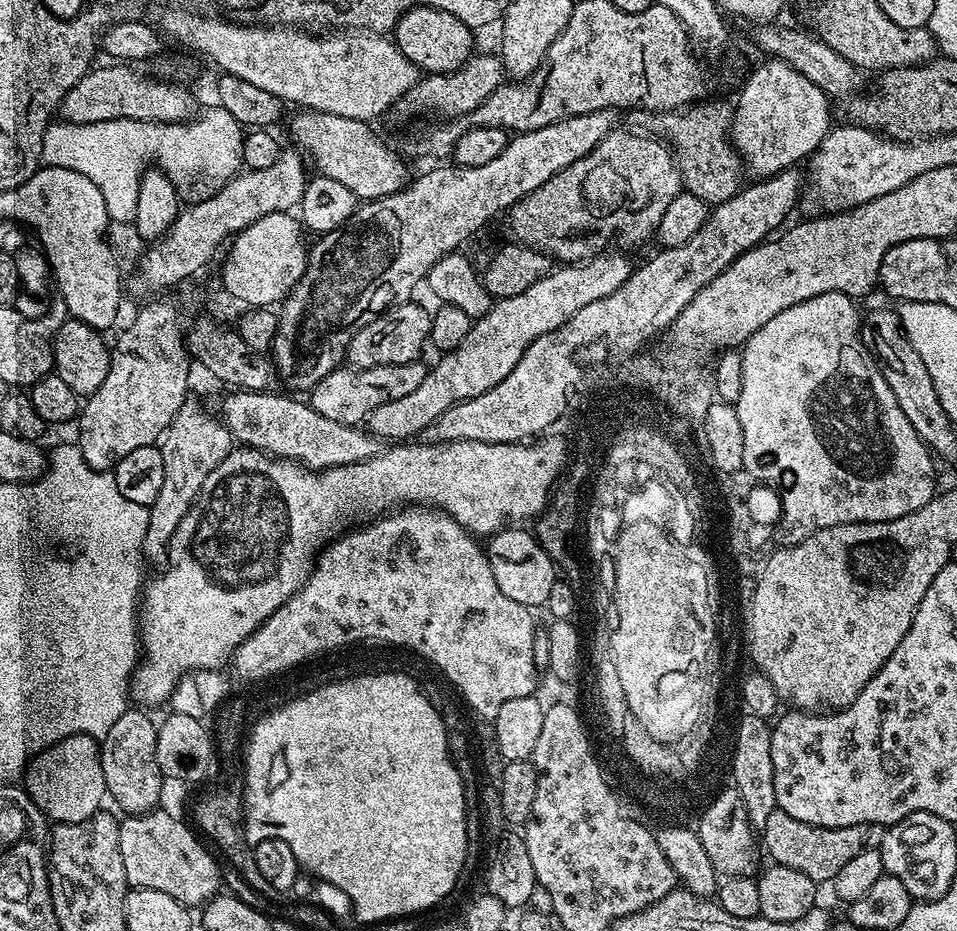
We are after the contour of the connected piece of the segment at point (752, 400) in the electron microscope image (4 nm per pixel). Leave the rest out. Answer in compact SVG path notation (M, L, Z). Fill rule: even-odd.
M841 292L818 294L806 302L798 302L790 306L790 310L782 310L782 314L774 314L766 326L762 326L742 346L742 370L740 371L740 393L734 402L738 422L742 422L742 458L743 471L751 479L762 485L775 488L781 498L781 518L779 543L785 548L802 542L810 534L830 526L843 524L869 524L870 522L886 522L894 518L902 518L902 514L910 514L914 510L922 510L926 502L930 502L938 491L936 485L936 468L934 457L922 442L918 430L910 426L910 418L902 414L902 406L894 398L890 386L886 386L886 378L880 373L880 365L870 351L869 345L860 341L860 324L862 328L862 312L856 309L857 301Z

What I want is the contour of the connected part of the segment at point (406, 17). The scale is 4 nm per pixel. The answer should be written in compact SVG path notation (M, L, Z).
M414 8L402 13L394 29L396 49L421 73L453 72L468 61L473 47L473 29L468 28L453 14L432 8Z

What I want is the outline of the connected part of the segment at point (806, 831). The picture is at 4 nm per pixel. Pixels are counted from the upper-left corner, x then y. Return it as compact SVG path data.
M775 811L766 818L766 826L762 830L762 848L768 851L772 864L790 866L790 870L802 870L806 878L817 882L830 882L857 854L862 850L879 848L884 841L886 828L883 824L859 824L858 826L814 826L810 822L798 822L798 818L790 818L790 814Z

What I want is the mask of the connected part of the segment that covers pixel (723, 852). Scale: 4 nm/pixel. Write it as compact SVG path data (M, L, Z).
M734 786L721 787L716 795L703 805L698 817L700 825L695 825L695 832L700 836L702 847L717 873L721 877L752 876L757 871L758 836L748 821L748 811L742 802L742 794L738 794Z

